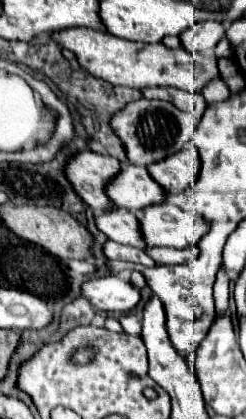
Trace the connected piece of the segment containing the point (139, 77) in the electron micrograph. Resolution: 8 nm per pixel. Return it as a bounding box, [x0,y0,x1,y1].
[51,27,219,93]

